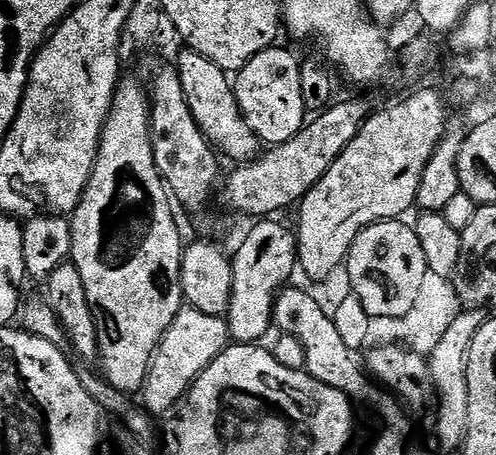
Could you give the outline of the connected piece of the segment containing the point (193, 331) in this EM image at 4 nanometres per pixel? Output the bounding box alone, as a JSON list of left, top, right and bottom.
[142,305,229,417]

